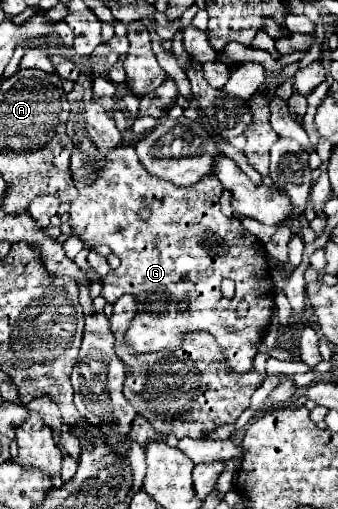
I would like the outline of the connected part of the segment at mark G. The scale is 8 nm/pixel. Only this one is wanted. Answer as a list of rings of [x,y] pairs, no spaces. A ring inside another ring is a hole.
[[[117,146],[109,154],[105,168],[99,172],[93,184],[75,180],[75,186],[79,190],[79,196],[75,202],[71,202],[69,210],[69,226],[73,228],[73,234],[91,246],[107,244],[113,250],[113,254],[121,258],[121,268],[109,272],[103,278],[101,296],[111,304],[123,294],[131,294],[137,300],[137,314],[131,320],[131,332],[125,334],[133,350],[137,354],[157,352],[163,348],[175,350],[179,346],[181,334],[205,330],[221,346],[229,374],[243,376],[251,372],[253,358],[257,354],[257,344],[265,338],[271,326],[275,308],[275,284],[269,276],[267,252],[263,244],[243,228],[241,220],[221,214],[219,208],[219,198],[223,192],[221,184],[217,184],[213,176],[203,176],[189,188],[177,188],[165,180],[149,176],[149,172],[145,172],[141,162],[137,160],[133,146]],[[145,206],[149,206],[151,214],[147,220],[141,220],[139,212]],[[223,278],[235,280],[237,296],[233,300],[221,296],[219,286]],[[241,298],[245,298],[253,306],[257,304],[257,308],[249,308],[243,318],[237,316],[237,302]],[[179,304],[185,304],[187,310],[179,310]]]

